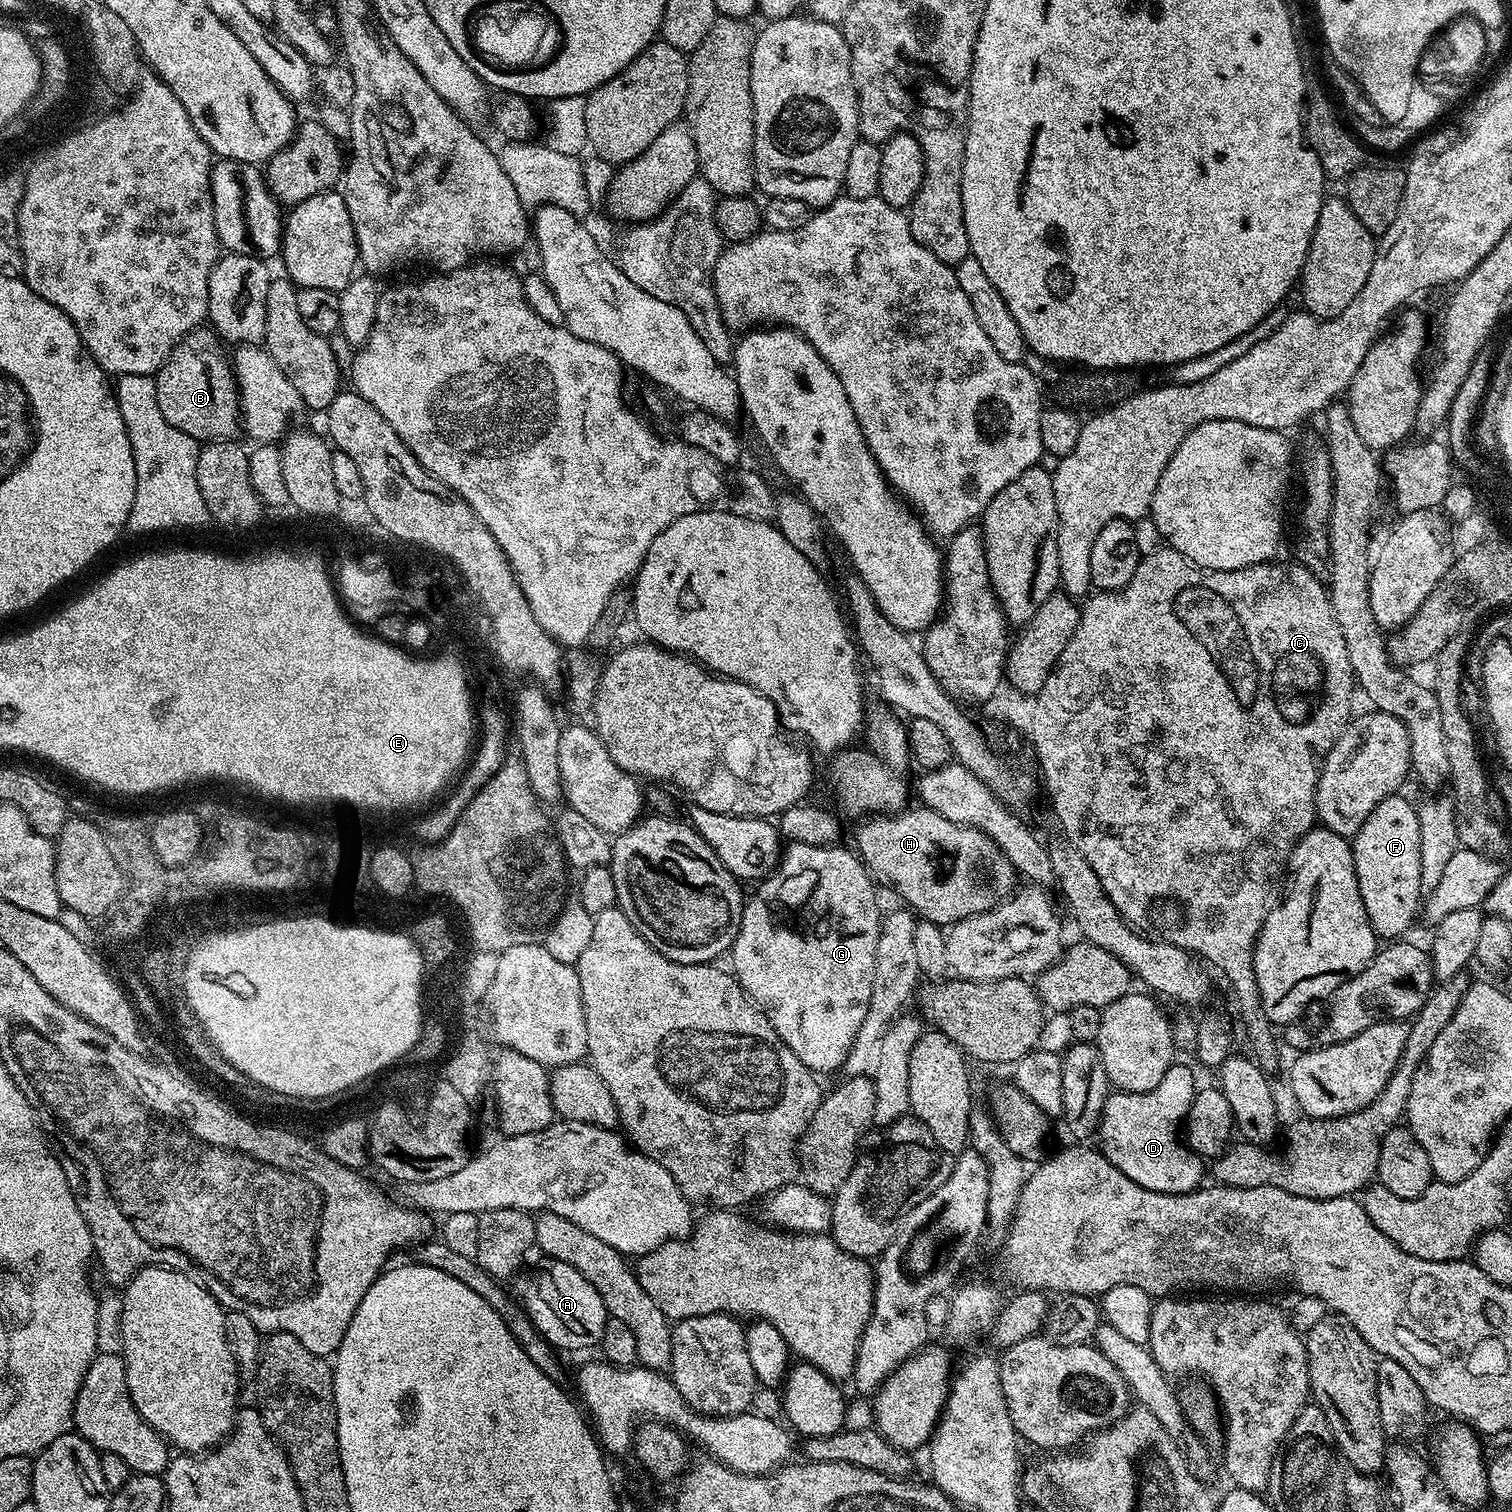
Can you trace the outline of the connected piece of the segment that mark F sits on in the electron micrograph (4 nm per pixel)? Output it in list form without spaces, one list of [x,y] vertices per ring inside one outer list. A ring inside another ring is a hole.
[[[1404,794],[1387,796],[1378,806],[1374,806],[1374,814],[1366,818],[1362,830],[1351,841],[1352,857],[1358,874],[1358,890],[1362,894],[1362,902],[1366,906],[1366,914],[1372,923],[1377,937],[1392,942],[1400,936],[1416,920],[1416,912],[1422,908],[1422,854],[1420,853],[1420,826],[1416,804],[1408,801]]]

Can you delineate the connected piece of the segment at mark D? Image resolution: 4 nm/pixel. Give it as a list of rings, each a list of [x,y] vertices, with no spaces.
[[[1181,1062],[1173,1063],[1170,1070],[1166,1070],[1166,1078],[1154,1086],[1154,1090],[1145,1092],[1121,1092],[1109,1091],[1104,1109],[1100,1112],[1100,1127],[1098,1129],[1099,1151],[1105,1158],[1126,1178],[1138,1182],[1146,1190],[1154,1190],[1162,1194],[1186,1194],[1197,1191],[1201,1187],[1200,1179],[1206,1176],[1206,1164],[1201,1157],[1197,1156],[1187,1143],[1182,1139],[1182,1121],[1186,1115],[1186,1109],[1192,1104],[1192,1099],[1198,1091],[1198,1083],[1192,1077],[1192,1072]]]

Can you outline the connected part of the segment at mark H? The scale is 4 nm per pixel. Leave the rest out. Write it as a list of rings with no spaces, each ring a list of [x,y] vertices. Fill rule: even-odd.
[[[915,807],[865,819],[868,821],[856,828],[854,848],[867,866],[873,881],[877,885],[885,884],[886,887],[893,888],[919,919],[939,926],[951,926],[959,920],[965,920],[967,916],[988,912],[1017,887],[1018,869],[1015,863],[1007,860],[995,842],[982,834],[982,830],[950,822],[950,818],[942,818],[942,814],[929,808]]]

